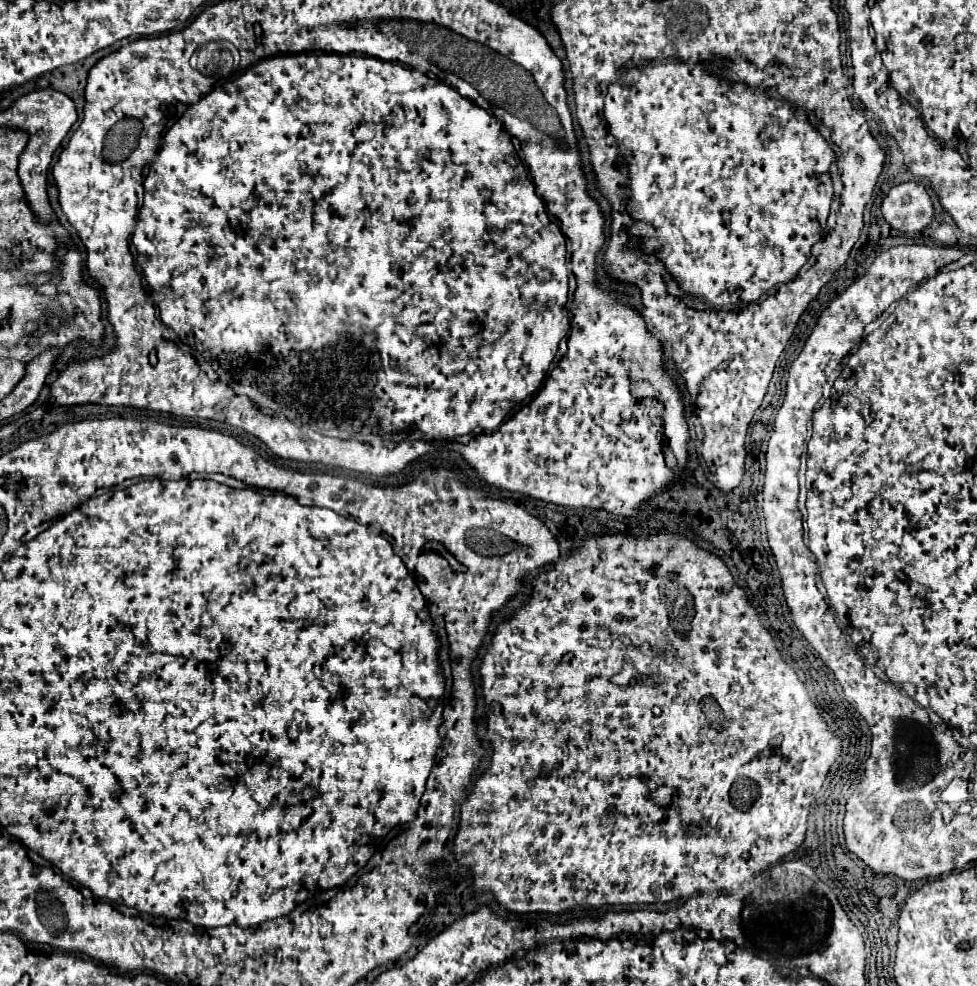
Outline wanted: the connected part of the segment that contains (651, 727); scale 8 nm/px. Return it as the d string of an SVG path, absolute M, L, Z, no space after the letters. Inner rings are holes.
M660 533L656 537L650 539L634 539L634 537L592 537L584 543L584 547L576 549L568 559L558 561L554 567L548 567L544 571L540 571L538 579L534 581L534 593L532 599L514 613L514 619L510 619L508 623L504 623L502 627L498 627L494 641L490 645L490 649L486 649L486 655L482 657L482 665L480 665L480 675L482 675L482 687L484 687L484 697L486 701L498 699L498 703L502 705L502 715L488 715L488 739L492 741L494 753L492 753L492 765L488 769L486 775L482 775L476 785L473 783L474 791L472 795L466 799L466 803L460 809L460 829L458 835L454 839L454 853L460 865L468 865L474 873L474 889L476 891L490 891L496 901L506 907L508 911L516 911L516 913L530 913L530 911L542 911L542 913L564 913L564 911L572 911L578 905L584 907L602 907L602 905L634 905L634 903L666 903L678 897L690 897L696 893L710 893L710 891L736 891L740 889L740 885L754 873L766 869L768 865L780 861L784 855L788 855L790 851L794 851L802 841L804 841L804 833L806 833L806 817L808 817L808 807L814 801L816 793L820 791L828 769L832 767L832 763L836 761L836 757L840 755L840 739L836 739L826 723L822 721L816 705L812 703L812 699L808 697L808 691L804 689L802 681L796 677L796 673L784 663L782 655L778 653L774 639L770 635L768 629L762 627L762 621L758 617L758 613L754 611L754 607L748 603L744 591L740 587L734 585L734 579L730 575L730 571L726 569L726 565L712 553L696 547L690 539L680 537L680 535L666 535ZM600 631L608 631L610 635L624 635L632 641L638 639L640 647L596 647L594 643L598 641L598 633ZM624 663L632 663L638 671L640 677L634 677L632 683L628 685L614 685L610 679L620 673L624 669Z

